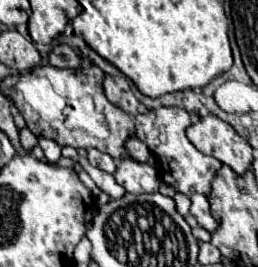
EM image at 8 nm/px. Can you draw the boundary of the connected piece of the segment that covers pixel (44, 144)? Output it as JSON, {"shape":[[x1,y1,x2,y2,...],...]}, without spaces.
{"shape":[[39,138,39,146,43,148,43,152,45,152,45,158,49,160,49,162,57,162,59,158,61,158,61,148,53,142,53,140,47,140,47,138]]}

